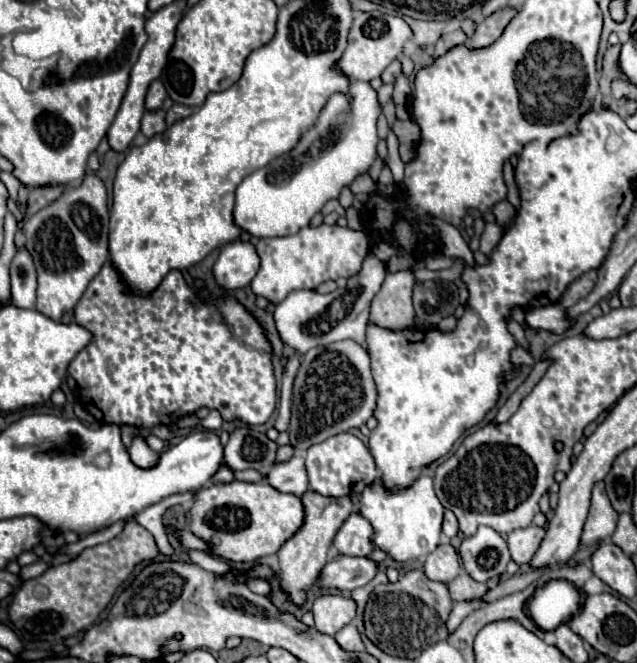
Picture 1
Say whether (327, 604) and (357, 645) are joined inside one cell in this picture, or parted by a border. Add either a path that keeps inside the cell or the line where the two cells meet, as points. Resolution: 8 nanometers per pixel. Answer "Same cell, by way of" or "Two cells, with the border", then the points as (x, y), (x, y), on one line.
Two cells, with the border (335, 636), (335, 634), (338, 633), (338, 631), (340, 631), (340, 629), (342, 629), (344, 625), (349, 625), (351, 622), (353, 622)

